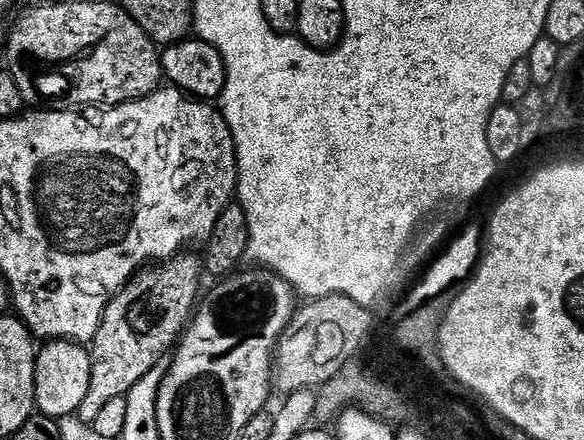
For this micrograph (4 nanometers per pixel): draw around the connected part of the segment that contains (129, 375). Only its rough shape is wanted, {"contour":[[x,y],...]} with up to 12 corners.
{"contour":[[201,259],[133,274],[90,343],[91,424],[167,355],[197,305]]}

